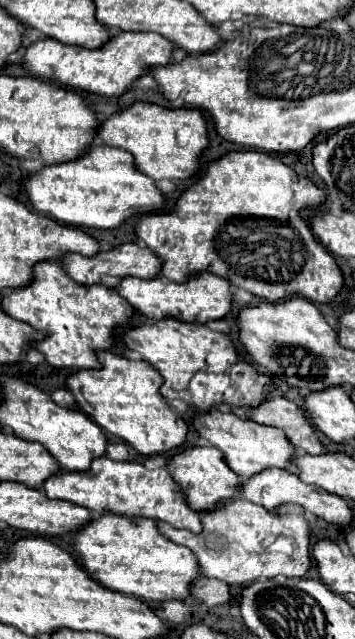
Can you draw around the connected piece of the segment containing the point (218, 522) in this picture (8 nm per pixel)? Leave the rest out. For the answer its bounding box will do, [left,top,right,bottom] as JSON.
[157,498,309,586]

